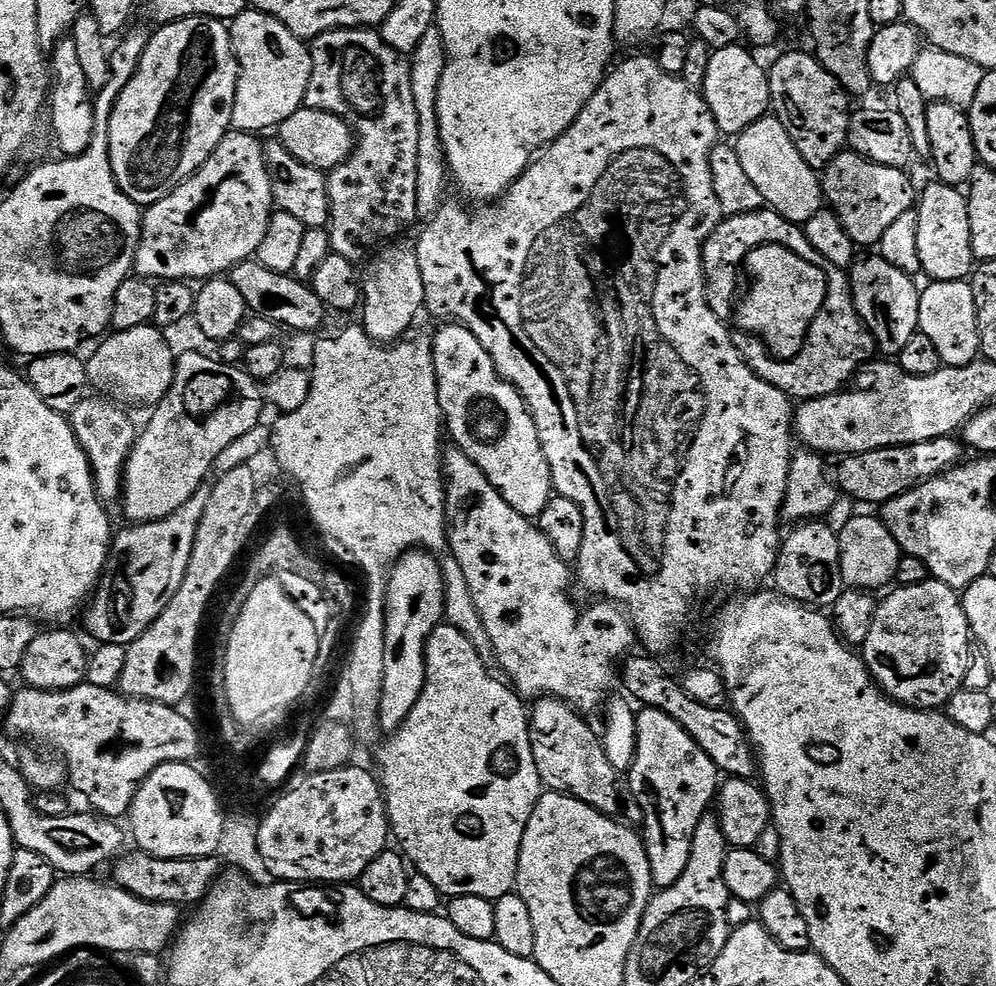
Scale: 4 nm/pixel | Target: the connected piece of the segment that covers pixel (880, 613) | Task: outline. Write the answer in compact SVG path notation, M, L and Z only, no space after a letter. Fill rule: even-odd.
M931 578L921 584L896 586L892 590L885 600L881 599L877 603L874 620L870 622L870 632L866 634L866 642L862 645L864 664L889 700L895 700L907 708L943 709L948 699L963 685L970 659L970 633L961 593Z

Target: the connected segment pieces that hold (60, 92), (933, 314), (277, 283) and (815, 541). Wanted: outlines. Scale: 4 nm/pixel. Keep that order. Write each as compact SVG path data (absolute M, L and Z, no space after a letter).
M71 38L59 40L55 48L50 52L50 112L52 108L52 132L56 135L56 144L61 148L64 156L77 156L82 154L90 146L92 135L96 129L96 119L94 118L94 93L86 82L86 73L78 63L78 50L74 46Z
M938 280L920 293L920 332L934 342L941 365L961 368L976 363L980 356L980 331L976 317L974 290L968 280Z
M245 262L232 269L230 279L234 286L238 286L238 291L246 302L249 313L254 316L261 316L277 326L284 324L293 333L311 332L315 333L316 328L324 324L326 309L322 298L314 294L314 290L305 281L297 280L295 276L286 272L275 272L266 270L258 262Z
M800 522L795 525L792 533L783 537L780 553L776 559L774 573L775 591L785 600L795 600L797 604L806 604L817 610L828 610L846 590L839 568L839 538L830 530L826 522Z

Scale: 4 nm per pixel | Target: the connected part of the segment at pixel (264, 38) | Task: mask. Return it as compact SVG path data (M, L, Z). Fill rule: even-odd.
M249 10L238 19L231 21L232 48L236 52L236 61L240 67L240 81L236 83L236 101L232 111L232 128L237 132L261 134L267 128L279 129L290 114L305 107L304 95L312 77L312 54L309 45L298 39L278 18L264 12Z

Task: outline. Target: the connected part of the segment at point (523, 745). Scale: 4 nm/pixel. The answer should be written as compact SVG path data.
M442 622L432 631L426 642L424 661L426 662L426 682L414 710L410 710L406 722L402 722L400 729L391 733L390 738L385 739L378 748L378 764L381 769L384 767L382 791L384 805L388 807L388 827L395 843L396 840L400 843L399 851L406 857L409 865L419 875L430 878L430 882L434 882L434 886L438 886L438 890L445 897L473 896L495 902L509 895L516 887L522 834L526 834L526 822L530 822L530 814L534 814L534 806L542 795L538 769L534 762L534 754L531 753L530 730L528 729L529 709L526 706L524 708L525 701L515 688L505 683L503 679L500 681L488 676L488 668L484 665L485 657L475 648L474 643L466 634L462 634L461 630L456 629L450 623Z

